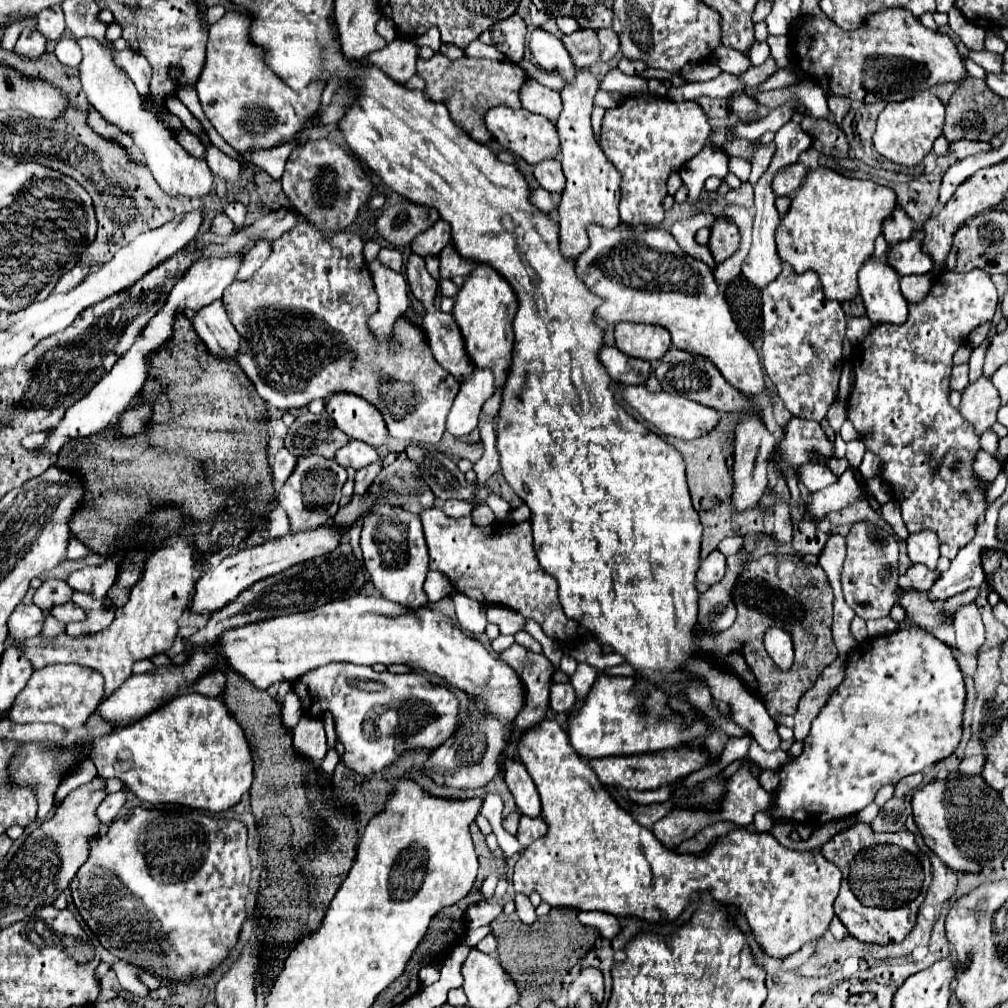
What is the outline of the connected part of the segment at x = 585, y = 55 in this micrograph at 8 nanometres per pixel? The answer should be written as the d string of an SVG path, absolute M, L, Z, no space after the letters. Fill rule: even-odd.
M578 29L570 35L562 35L560 39L578 69L588 69L600 57L598 33L594 29Z

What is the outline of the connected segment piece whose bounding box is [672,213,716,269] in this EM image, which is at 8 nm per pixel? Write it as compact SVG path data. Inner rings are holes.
M698 213L698 215L692 215L688 219L682 219L678 223L672 225L672 235L674 239L678 239L678 245L682 247L682 251L686 251L690 257L706 263L710 269L716 269L716 263L708 251L706 245L698 245L694 241L694 233L700 229L700 227L706 227L706 225L712 225L714 221L714 215L710 213Z

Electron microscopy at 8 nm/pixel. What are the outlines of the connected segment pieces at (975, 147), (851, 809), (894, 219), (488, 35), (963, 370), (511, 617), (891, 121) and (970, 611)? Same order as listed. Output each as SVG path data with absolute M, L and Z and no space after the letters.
M954 141L950 143L950 157L954 159L966 159L970 155L976 155L976 153L982 153L982 151L990 151L992 145L990 143L980 143L980 141Z
M912 625L908 629L898 629L894 633L888 633L888 635L882 635L882 637L872 637L872 639L866 639L866 641L858 643L854 653L846 661L846 675L844 675L842 685L836 689L836 695L830 699L830 703L822 709L822 715L818 715L814 719L812 729L810 729L808 737L804 739L802 755L798 759L790 759L778 771L780 785L774 791L774 807L770 807L770 815L774 815L774 825L778 825L782 821L820 825L820 823L828 823L828 821L836 821L836 819L844 819L844 817L856 815L866 805L870 805L874 801L874 797L876 797L876 793L878 793L878 789L882 785L896 785L900 779L904 779L904 777L908 777L912 773L918 773L924 767L930 767L930 765L946 759L948 755L954 753L954 749L958 747L958 743L962 739L964 699L966 699L966 689L964 689L964 679L962 679L962 671L958 667L954 649L950 645L946 645L944 641L936 639L926 629L922 629L918 625Z
M894 209L894 213L884 221L884 227L882 227L882 235L886 239L886 243L894 245L894 243L900 243L900 241L906 241L910 239L914 233L914 223L910 221L910 217L906 217L906 213L902 209Z
M516 13L504 21L494 23L488 31L480 35L480 41L494 45L500 53L508 55L510 61L524 61L526 47L526 23Z
M968 363L964 365L956 365L952 369L952 379L950 379L950 387L954 391L962 391L968 385Z
M488 605L486 619L488 619L488 623L498 625L502 635L514 635L520 629L524 629L524 623L526 623L526 619L520 613L512 611L504 605Z
M924 91L912 99L886 105L886 109L878 117L874 147L888 161L904 167L914 167L922 163L924 157L932 151L934 141L942 135L942 127L944 127L944 105L934 93Z
M976 603L958 607L958 611L954 613L954 629L956 629L956 649L962 655L978 657L978 649L984 643L984 625Z

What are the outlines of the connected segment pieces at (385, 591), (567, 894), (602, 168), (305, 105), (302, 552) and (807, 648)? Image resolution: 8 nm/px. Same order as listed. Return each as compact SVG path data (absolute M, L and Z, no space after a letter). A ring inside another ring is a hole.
M376 499L374 507L364 517L360 549L370 581L382 593L382 597L410 609L428 605L428 597L424 593L424 579L428 573L428 547L418 515L410 515L410 511L402 511L402 507L390 507L386 499Z
M544 719L538 727L526 731L518 741L518 755L538 787L542 817L550 823L548 833L526 847L514 867L512 883L518 893L530 895L538 891L542 901L552 907L606 911L616 917L638 917L648 923L674 921L692 903L694 895L710 893L714 901L736 907L746 917L760 949L776 959L794 955L804 943L818 941L828 931L842 873L834 863L824 859L822 853L794 851L780 845L770 833L754 833L744 827L728 831L726 837L716 839L708 851L698 855L678 853L676 849L664 847L648 827L632 819L632 815L610 797L594 771L590 771L588 761L576 755L566 731L556 721Z
M578 71L576 79L562 89L564 109L558 117L558 137L562 147L562 169L566 175L566 187L562 191L562 201L558 207L560 225L560 251L566 259L576 259L588 247L586 227L590 223L602 225L604 229L614 229L620 225L618 203L620 203L620 173L602 153L602 147L594 139L590 127L592 101L598 91L598 81L592 73Z
M234 11L210 25L206 63L196 83L204 115L218 135L242 155L292 141L316 115L320 95L324 91L322 83L312 83L304 91L292 91L264 65L262 51L250 45L248 27L248 15Z
M326 525L326 527L318 527L316 531L290 533L284 539L278 539L278 541L266 541L258 547L242 549L236 555L230 555L230 557L222 559L222 563L218 567L210 567L196 581L196 591L194 591L190 611L200 613L200 615L210 615L210 613L222 609L224 605L228 605L230 601L234 601L242 591L246 591L256 581L278 575L278 573L290 569L296 563L304 563L308 559L316 559L318 555L326 555L326 553L334 551L340 545L344 535L346 535L346 529L340 529L336 525Z
M764 555L760 559L750 559L748 569L738 577L738 583L734 587L734 603L738 607L738 619L734 627L726 629L716 639L704 637L700 641L702 653L714 653L720 661L730 665L734 673L766 703L766 709L772 717L776 715L794 715L798 707L798 699L814 685L814 679L822 673L824 667L828 667L836 657L836 647L830 645L830 639L822 639L822 619L824 623L830 623L832 617L832 589L826 579L826 573L820 565L806 565L802 563L800 555ZM768 627L782 627L792 635L794 641L794 665L790 671L780 671L772 659L766 655L762 637Z

